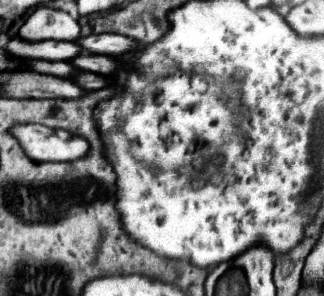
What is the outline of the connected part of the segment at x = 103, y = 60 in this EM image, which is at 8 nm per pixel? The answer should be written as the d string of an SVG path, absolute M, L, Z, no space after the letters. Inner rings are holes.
M80 54L76 56L76 60L70 60L72 64L76 64L78 70L86 70L86 72L96 72L96 74L110 74L116 68L120 68L110 56L102 56L102 54Z

